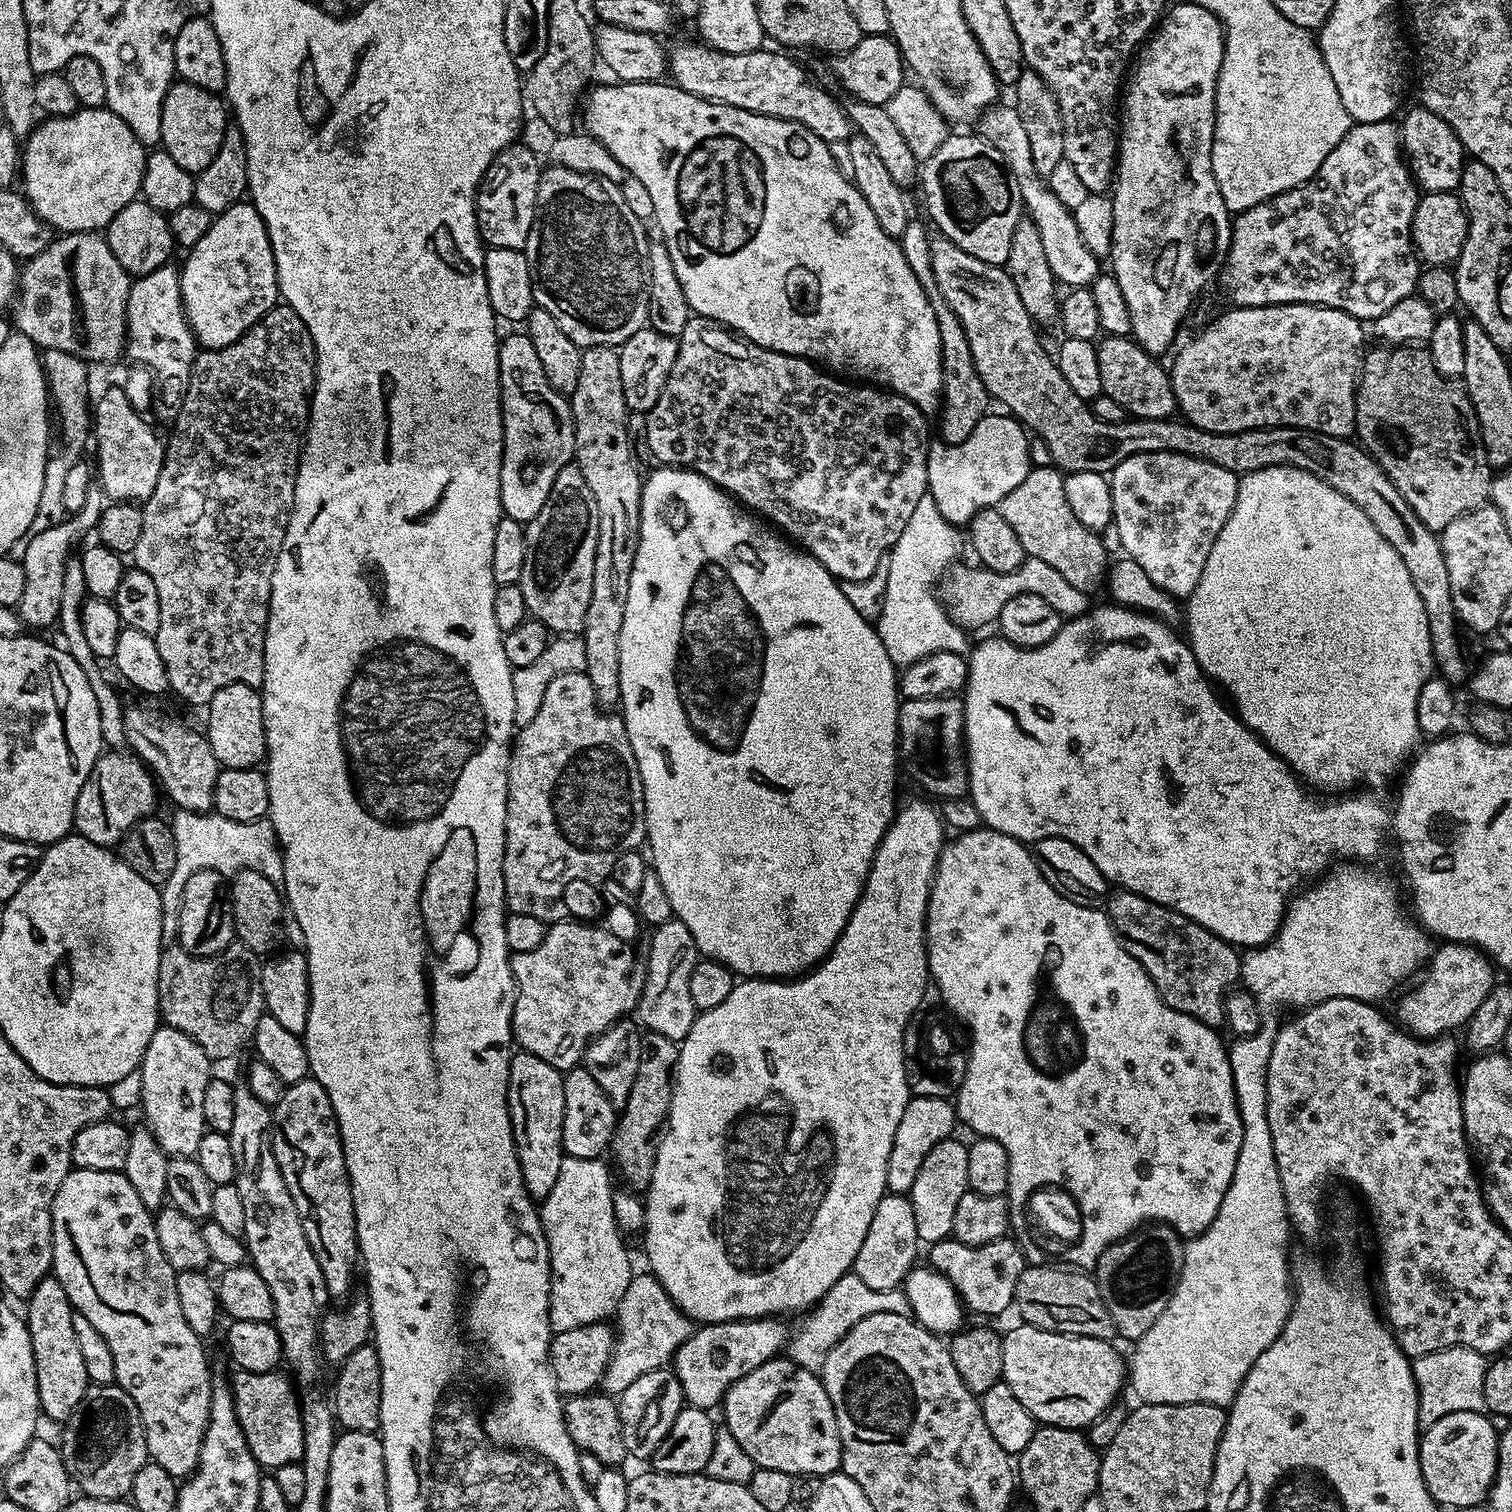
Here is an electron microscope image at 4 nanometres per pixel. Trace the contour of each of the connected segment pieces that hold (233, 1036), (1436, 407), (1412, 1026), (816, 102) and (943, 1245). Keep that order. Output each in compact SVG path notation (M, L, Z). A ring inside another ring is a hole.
M168 946L161 951L158 962L158 1002L163 1023L194 1038L213 1062L228 1060L247 1049L258 1018L266 1012L259 979L238 961L220 959L224 958L197 958L179 946Z
M1376 346L1372 353L1363 357L1360 366L1360 378L1356 386L1356 423L1354 425L1354 436L1370 455L1382 466L1382 470L1390 478L1390 482L1410 502L1414 514L1422 518L1422 522L1434 533L1441 533L1454 518L1466 514L1470 510L1480 508L1489 503L1492 491L1492 477L1494 475L1493 465L1488 462L1488 455L1484 449L1484 439L1480 433L1480 422L1476 417L1476 408L1472 399L1468 397L1468 389L1464 387L1459 379L1443 376L1434 366L1432 354L1424 346Z
M1441 943L1433 951L1418 979L1411 985L1413 988L1409 992L1399 993L1401 996L1396 1004L1394 1019L1403 1031L1410 1032L1413 1036L1435 1038L1452 1034L1455 1028L1460 1030L1467 1025L1474 1010L1478 1010L1486 994L1490 994L1497 983L1497 969L1485 952L1472 944Z
M680 40L677 44L667 45L668 72L676 87L703 100L713 100L716 104L738 106L742 110L779 120L797 120L802 126L814 130L814 134L818 134L818 138L825 140L829 146L836 146L839 140L840 143L847 141L853 135L847 107L811 84L807 74L788 57L791 55L787 51L730 54L694 40Z
M949 1238L939 1240L927 1251L927 1263L950 1281L956 1293L960 1295L961 1304L969 1313L1000 1316L1007 1308L1013 1307L1018 1278L1022 1278L1022 1270L1026 1267L1024 1255L1015 1239L1005 1238L986 1242L982 1246L966 1246L966 1242Z

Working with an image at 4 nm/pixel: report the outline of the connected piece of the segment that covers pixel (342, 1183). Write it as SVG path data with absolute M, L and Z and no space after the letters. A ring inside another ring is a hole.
M305 1078L285 1087L282 1098L272 1108L272 1149L274 1158L278 1158L282 1178L286 1178L290 1198L294 1198L294 1206L298 1206L298 1218L302 1218L306 1242L310 1242L310 1250L314 1250L314 1258L318 1258L318 1267L322 1270L322 1278L326 1282L329 1297L347 1297L347 1292L352 1288L352 1275L355 1272L357 1275L358 1272L354 1198L350 1190L348 1167L342 1150L340 1127L336 1121L334 1106L330 1106L326 1090L322 1090L322 1086L316 1080Z

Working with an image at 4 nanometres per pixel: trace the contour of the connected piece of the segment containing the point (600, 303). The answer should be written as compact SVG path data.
M548 166L541 171L534 226L530 230L530 238L524 244L522 251L530 266L532 289L536 299L535 307L546 310L546 314L551 314L554 317L554 322L558 322L558 326L562 326L562 330L566 330L570 342L574 342L580 349L593 348L594 346L619 346L626 343L639 328L648 324L648 246L650 237L644 228L646 228L645 221L640 220L626 206L619 184L610 182L601 176L582 174L578 170L559 166Z

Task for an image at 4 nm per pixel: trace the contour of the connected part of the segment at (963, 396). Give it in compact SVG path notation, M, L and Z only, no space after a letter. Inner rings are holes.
M909 219L906 230L902 230L898 239L906 262L910 262L910 270L914 270L930 306L934 306L934 318L938 318L938 338L942 354L942 386L940 387L942 407L938 412L941 436L939 439L946 444L961 444L966 442L966 438L970 438L970 434L974 434L974 426L978 426L978 422L985 419L987 412L984 411L987 410L988 404L990 405L990 397L974 366L974 354L970 354L970 342L966 342L966 330L962 330L962 322L958 322L958 314L950 310L946 298L942 298L942 290L938 288L938 282L934 282L934 270L928 253L930 228L923 219L921 220Z

